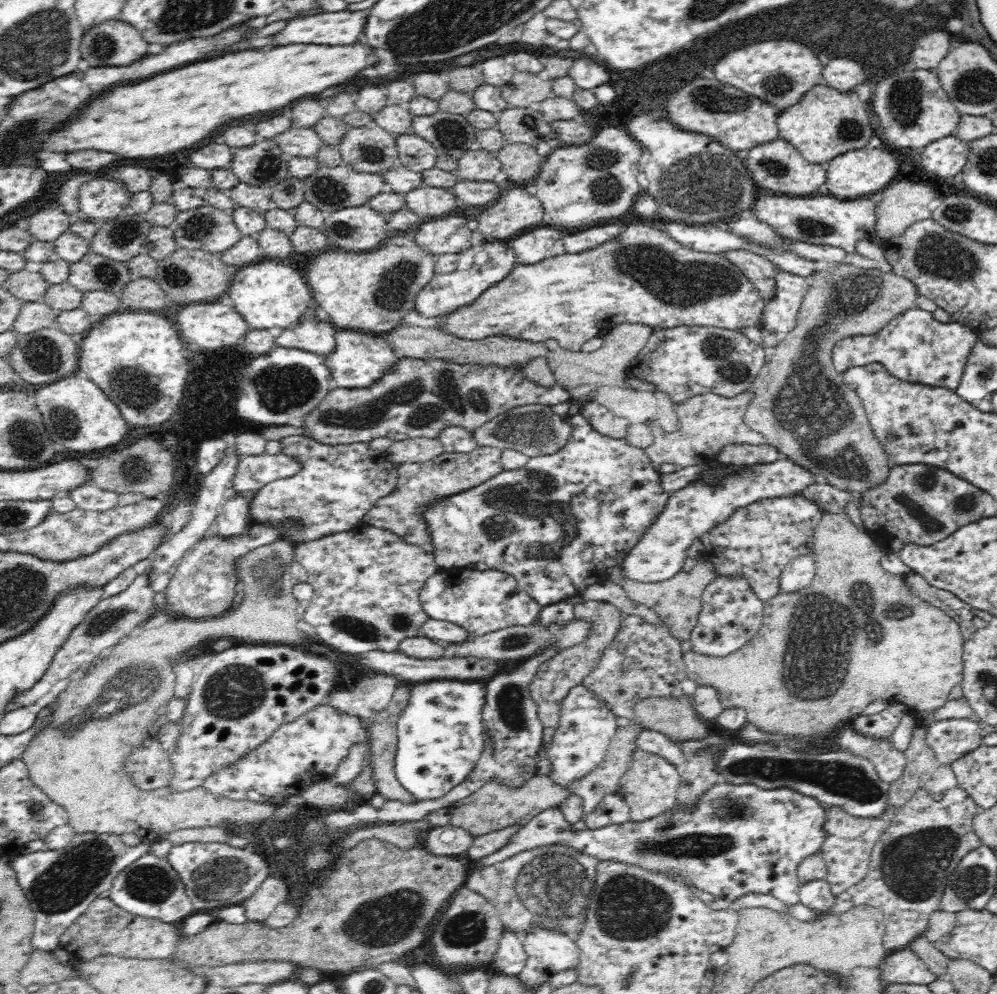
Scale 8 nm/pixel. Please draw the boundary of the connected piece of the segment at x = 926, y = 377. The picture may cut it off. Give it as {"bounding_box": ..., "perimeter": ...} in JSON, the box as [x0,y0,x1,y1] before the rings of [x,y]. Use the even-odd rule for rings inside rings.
{"bounding_box":[833,306,979,391],"perimeter":[[[918,306],[896,315],[884,328],[871,335],[854,335],[839,340],[833,348],[833,365],[838,372],[843,373],[854,366],[866,366],[880,363],[892,376],[904,382],[920,383],[928,386],[948,387],[955,391],[960,384],[964,367],[972,346],[979,338],[978,332],[956,321],[944,324],[934,318],[933,313],[924,311]]]}

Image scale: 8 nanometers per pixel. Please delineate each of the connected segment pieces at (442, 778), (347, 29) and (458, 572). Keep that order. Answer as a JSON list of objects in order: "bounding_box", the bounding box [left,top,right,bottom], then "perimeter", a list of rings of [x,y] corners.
[{"bounding_box":[395,680,486,800],"perimeter":[[[433,680],[414,682],[410,688],[409,703],[397,720],[397,751],[395,775],[398,782],[413,796],[413,800],[434,800],[448,794],[460,782],[468,778],[484,750],[485,735],[482,708],[486,694],[486,681],[460,682],[456,680]]]},{"bounding_box":[272,11,367,46],"perimeter":[[[367,11],[328,12],[316,15],[292,16],[287,26],[272,35],[274,46],[280,44],[326,44],[346,46],[356,44],[367,24]]]},{"bounding_box":[419,567,543,644],"perimeter":[[[473,567],[440,569],[424,583],[419,598],[422,609],[429,616],[429,619],[421,624],[422,636],[440,641],[442,644],[460,644],[470,638],[510,626],[528,626],[538,620],[543,607],[519,588],[519,584],[511,574],[492,569],[480,571]]]}]

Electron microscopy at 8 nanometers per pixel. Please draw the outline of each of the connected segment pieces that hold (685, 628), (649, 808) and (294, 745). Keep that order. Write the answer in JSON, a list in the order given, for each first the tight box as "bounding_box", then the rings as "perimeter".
[{"bounding_box":[608,561,718,641],"perimeter":[[[697,561],[689,572],[682,570],[668,580],[655,583],[645,583],[626,579],[620,566],[612,567],[609,569],[608,574],[608,580],[613,583],[618,583],[624,588],[626,595],[632,601],[644,607],[648,607],[649,609],[654,609],[658,617],[662,619],[663,624],[670,629],[670,634],[681,641],[688,640],[691,637],[692,629],[697,623],[701,611],[704,590],[706,590],[706,586],[718,575],[717,571],[714,570],[714,565],[710,561]]]},{"bounding_box":[617,748,680,822],"perimeter":[[[636,748],[626,774],[620,778],[617,790],[617,794],[630,809],[630,820],[642,822],[674,808],[680,778],[676,766],[670,764],[665,758]]]},{"bounding_box":[203,705,369,806],"perimeter":[[[326,705],[315,707],[270,735],[266,743],[250,750],[244,758],[210,774],[203,786],[226,798],[280,806],[294,793],[332,778],[338,765],[348,756],[350,747],[369,742],[367,729],[362,727],[357,716],[338,714]]]}]

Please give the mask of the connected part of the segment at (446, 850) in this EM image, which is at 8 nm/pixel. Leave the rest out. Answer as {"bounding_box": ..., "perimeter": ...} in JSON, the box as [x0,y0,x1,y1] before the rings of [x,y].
{"bounding_box":[422,823,475,856],"perimeter":[[[450,823],[446,826],[430,828],[422,845],[434,855],[452,856],[466,852],[472,846],[474,838],[475,836],[464,828]]]}

